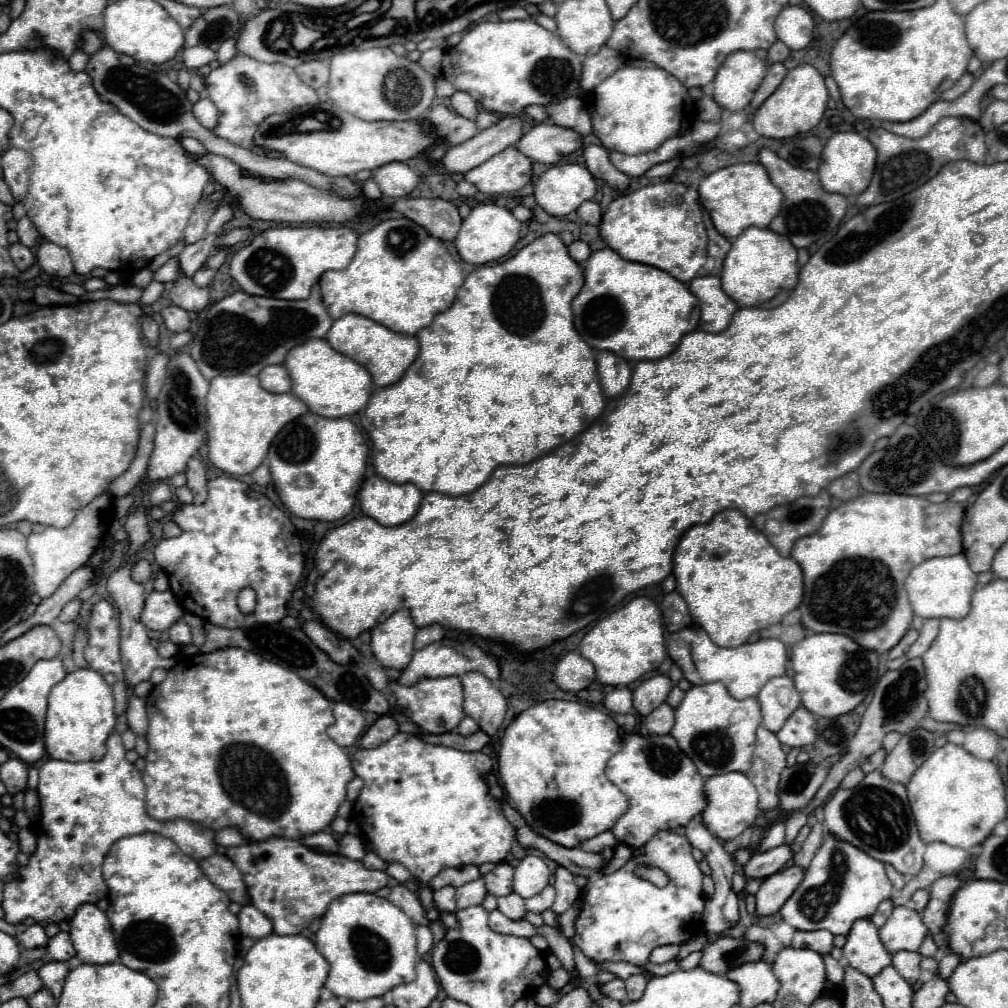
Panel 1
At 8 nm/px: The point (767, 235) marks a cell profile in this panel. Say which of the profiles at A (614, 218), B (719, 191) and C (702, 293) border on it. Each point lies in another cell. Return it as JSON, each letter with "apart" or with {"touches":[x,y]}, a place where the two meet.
{"A":{"touches":[724,258]},"B":{"touches":[749,227]},"C":{"touches":[727,293]}}

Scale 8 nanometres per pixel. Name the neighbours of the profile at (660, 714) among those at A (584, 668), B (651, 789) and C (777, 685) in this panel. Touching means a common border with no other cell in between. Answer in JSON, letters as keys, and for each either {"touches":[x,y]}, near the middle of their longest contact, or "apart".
{"A":"apart","B":{"touches":[657,734]},"C":"apart"}

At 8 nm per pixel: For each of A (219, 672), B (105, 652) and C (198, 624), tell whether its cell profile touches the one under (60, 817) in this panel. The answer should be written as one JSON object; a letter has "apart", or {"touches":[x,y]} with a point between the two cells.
{"A":{"touches":[169,819]},"B":"apart","C":"apart"}

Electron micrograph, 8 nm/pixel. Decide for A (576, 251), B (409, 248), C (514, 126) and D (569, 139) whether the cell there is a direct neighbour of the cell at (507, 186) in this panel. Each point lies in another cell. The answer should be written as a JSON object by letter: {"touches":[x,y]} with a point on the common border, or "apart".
{"A":"apart","B":"apart","C":{"touches":[489,157]},"D":{"touches":[523,154]}}

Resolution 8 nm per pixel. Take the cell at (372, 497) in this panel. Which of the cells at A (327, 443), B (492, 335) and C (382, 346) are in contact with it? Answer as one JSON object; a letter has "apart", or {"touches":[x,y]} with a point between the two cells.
{"A":{"touches":[358,491]},"B":{"touches":[398,483]},"C":"apart"}

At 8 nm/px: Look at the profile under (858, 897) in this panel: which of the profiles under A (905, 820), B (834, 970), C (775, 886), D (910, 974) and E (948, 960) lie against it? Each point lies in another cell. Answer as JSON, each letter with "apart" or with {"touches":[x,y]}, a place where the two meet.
{"A":{"touches":[856,847]},"B":"apart","C":{"touches":[793,891]},"D":"apart","E":"apart"}

